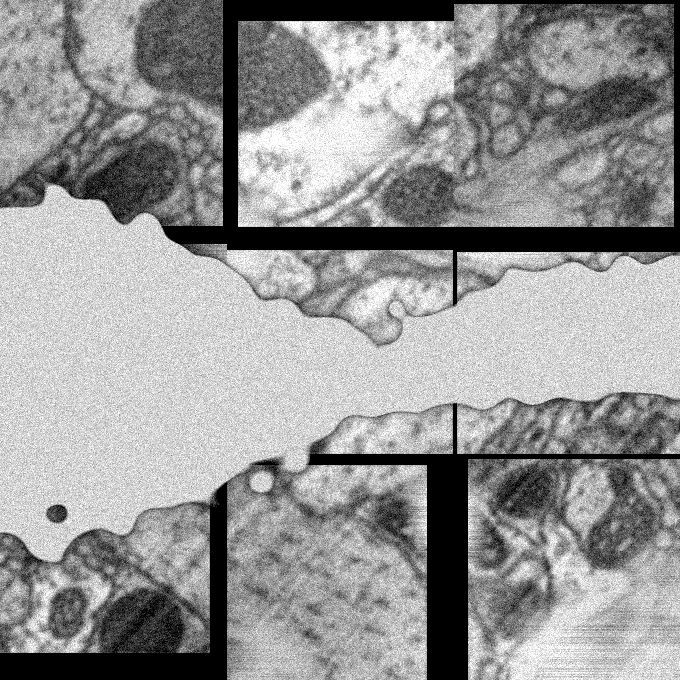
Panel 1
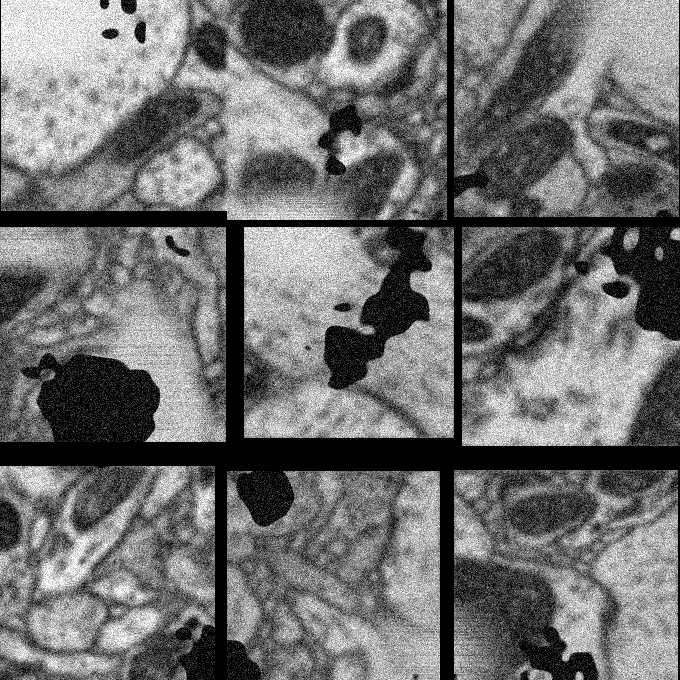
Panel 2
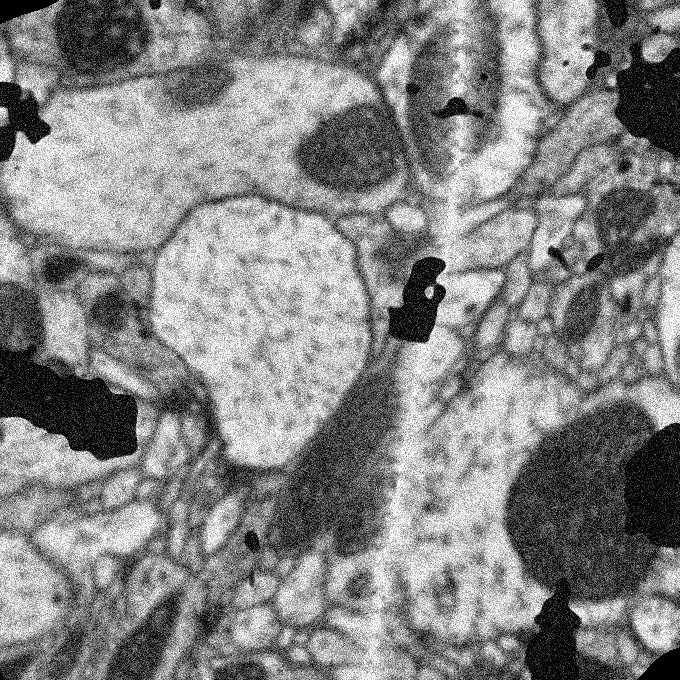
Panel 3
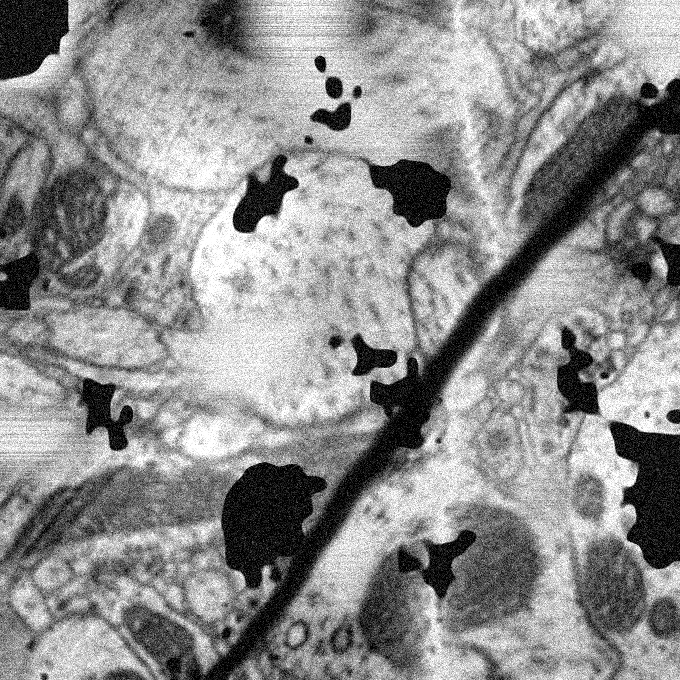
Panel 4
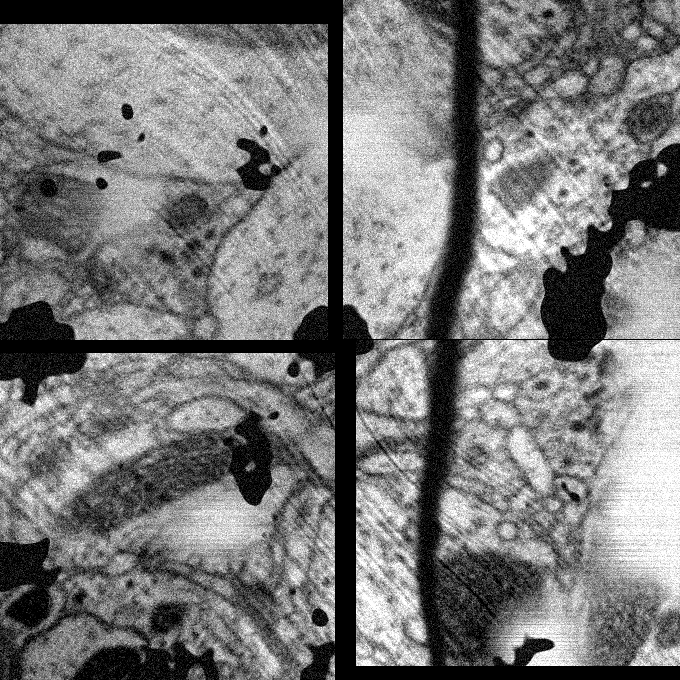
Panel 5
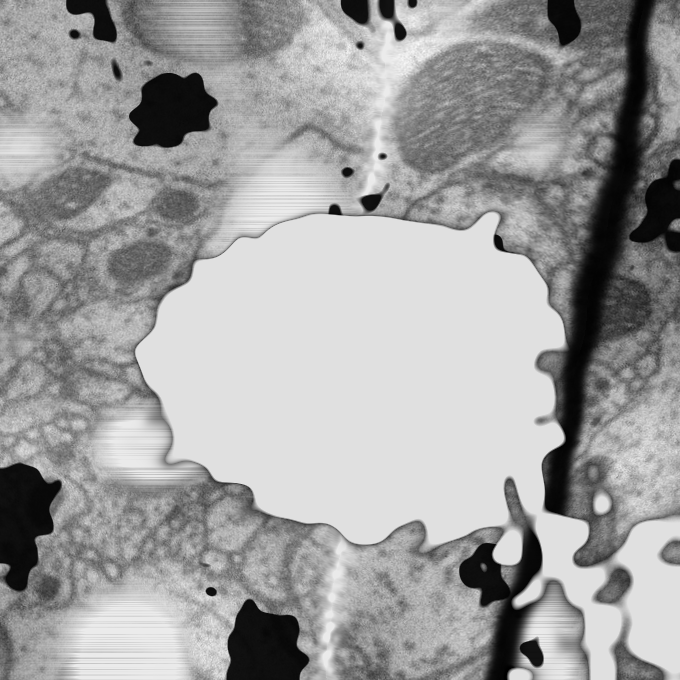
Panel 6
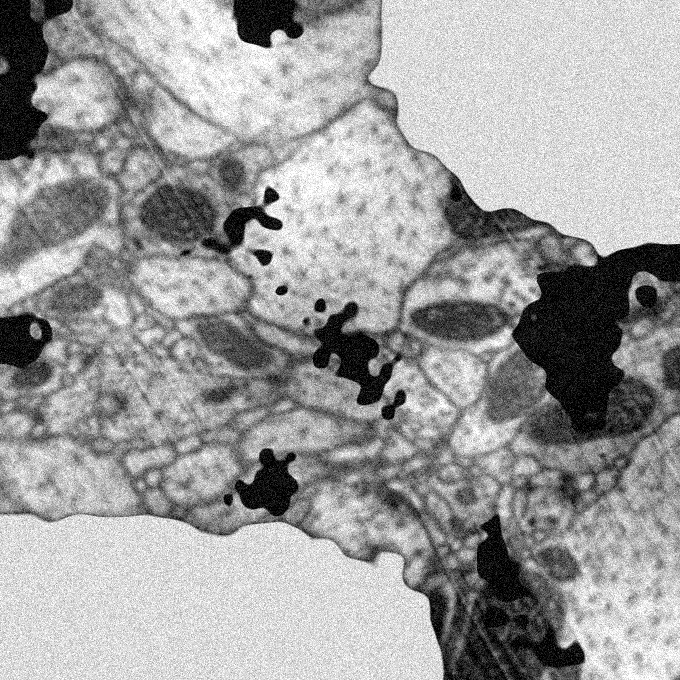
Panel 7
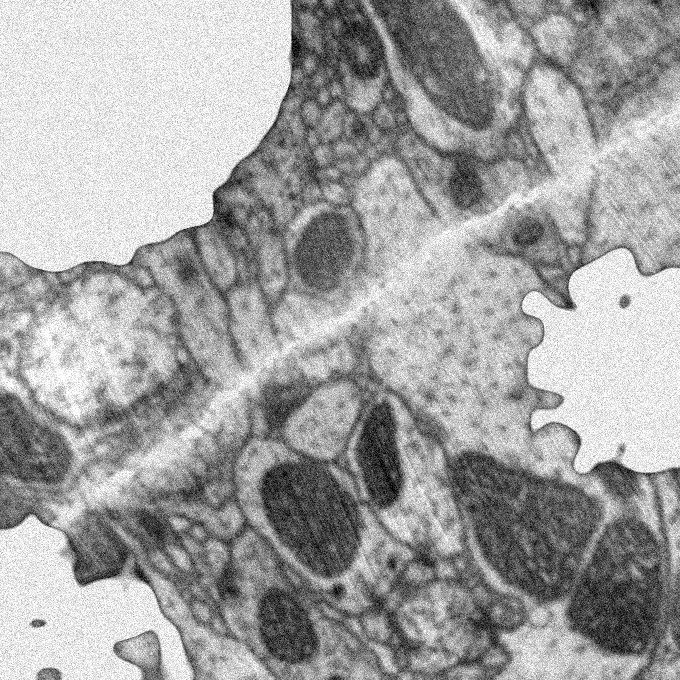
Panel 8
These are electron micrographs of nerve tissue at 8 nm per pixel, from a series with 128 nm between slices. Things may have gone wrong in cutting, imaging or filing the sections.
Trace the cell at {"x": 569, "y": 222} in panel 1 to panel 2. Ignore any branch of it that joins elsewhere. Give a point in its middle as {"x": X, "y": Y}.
{"x": 348, "y": 673}

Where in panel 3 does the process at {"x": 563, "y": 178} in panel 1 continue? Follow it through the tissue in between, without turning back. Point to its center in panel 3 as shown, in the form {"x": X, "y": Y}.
{"x": 257, "y": 627}

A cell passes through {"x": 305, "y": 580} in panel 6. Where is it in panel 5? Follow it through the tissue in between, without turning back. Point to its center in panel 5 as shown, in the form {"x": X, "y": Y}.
{"x": 299, "y": 527}

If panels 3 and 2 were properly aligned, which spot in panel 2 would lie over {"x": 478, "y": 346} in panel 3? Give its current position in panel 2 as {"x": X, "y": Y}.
{"x": 212, "y": 197}

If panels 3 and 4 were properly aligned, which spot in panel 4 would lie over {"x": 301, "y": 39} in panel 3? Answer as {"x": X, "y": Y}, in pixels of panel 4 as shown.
{"x": 497, "y": 7}

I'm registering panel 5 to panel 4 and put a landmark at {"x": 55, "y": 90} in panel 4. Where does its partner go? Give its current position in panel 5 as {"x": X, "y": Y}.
{"x": 17, "y": 98}

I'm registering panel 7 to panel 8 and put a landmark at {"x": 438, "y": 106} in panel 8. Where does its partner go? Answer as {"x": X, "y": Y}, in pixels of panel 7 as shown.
{"x": 107, "y": 228}

